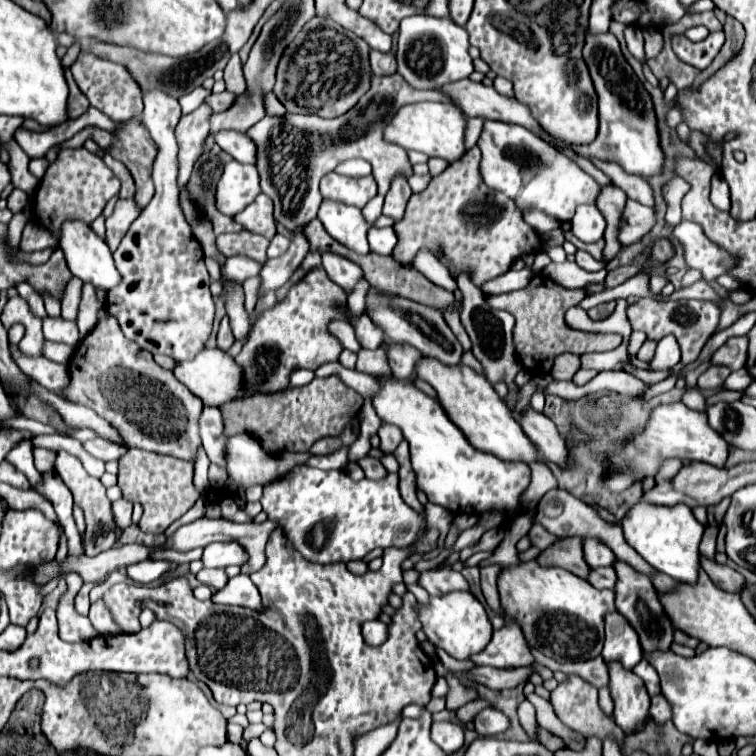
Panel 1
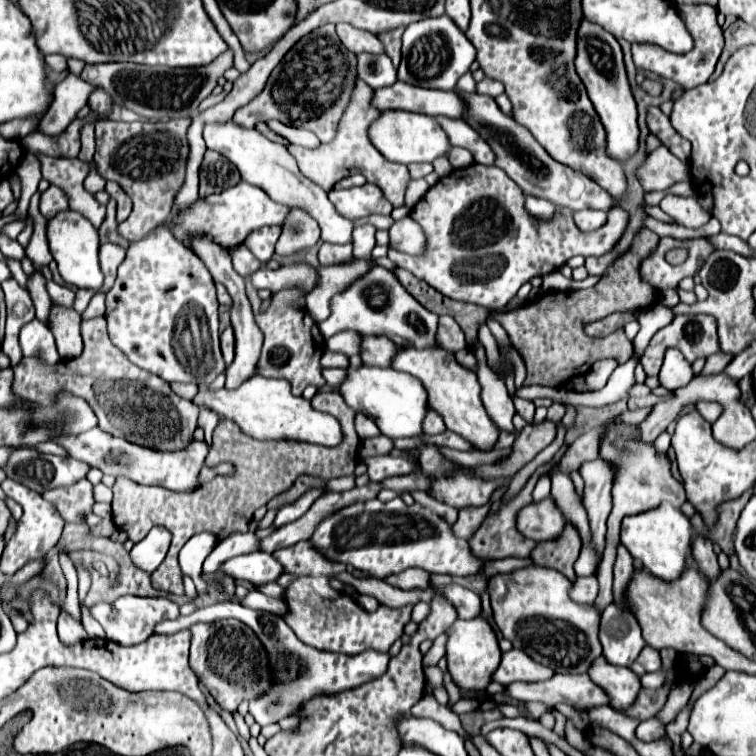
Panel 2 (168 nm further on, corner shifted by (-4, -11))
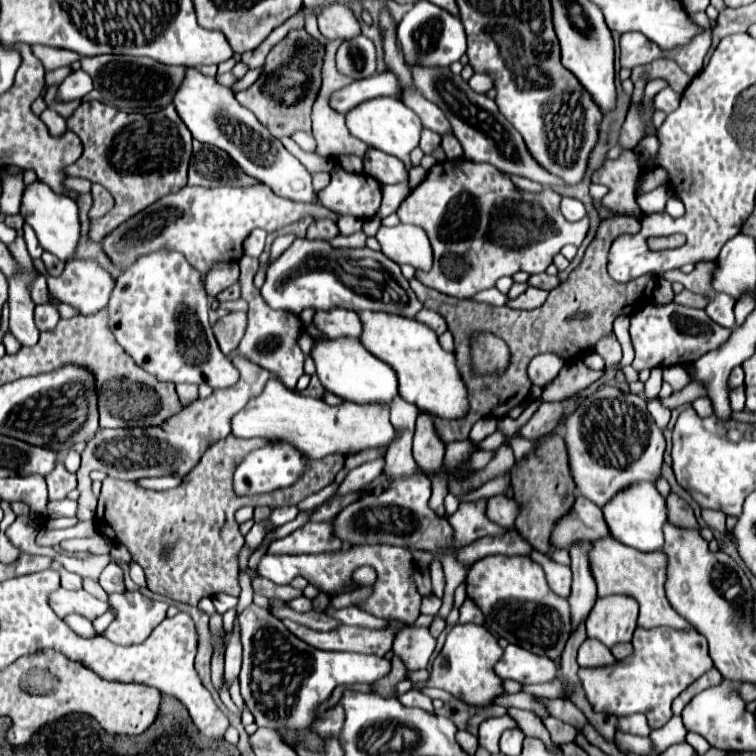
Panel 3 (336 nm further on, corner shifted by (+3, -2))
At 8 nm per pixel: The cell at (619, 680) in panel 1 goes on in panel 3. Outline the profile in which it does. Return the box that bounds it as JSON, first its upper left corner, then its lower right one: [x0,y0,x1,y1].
[577,638,617,668]

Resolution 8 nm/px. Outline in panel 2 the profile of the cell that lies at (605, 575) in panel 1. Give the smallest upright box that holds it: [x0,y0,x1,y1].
[570,575,598,605]

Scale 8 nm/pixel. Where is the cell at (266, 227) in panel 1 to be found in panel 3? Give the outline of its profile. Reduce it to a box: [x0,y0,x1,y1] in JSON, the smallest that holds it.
[243,228,267,258]

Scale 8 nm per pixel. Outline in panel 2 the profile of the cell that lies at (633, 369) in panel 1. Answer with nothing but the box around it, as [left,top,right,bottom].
[701,351,733,375]

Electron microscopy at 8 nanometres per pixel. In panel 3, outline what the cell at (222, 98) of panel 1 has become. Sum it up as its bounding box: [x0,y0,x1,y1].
[235,30,325,138]

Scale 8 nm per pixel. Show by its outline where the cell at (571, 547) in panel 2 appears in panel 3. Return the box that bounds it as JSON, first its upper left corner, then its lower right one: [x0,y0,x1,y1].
[513,434,575,556]

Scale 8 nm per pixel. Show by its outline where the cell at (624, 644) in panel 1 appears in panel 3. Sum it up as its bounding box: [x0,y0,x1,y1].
[587,598,637,648]

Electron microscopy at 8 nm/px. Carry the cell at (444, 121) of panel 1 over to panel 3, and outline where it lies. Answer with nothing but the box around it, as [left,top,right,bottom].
[347,98,423,164]

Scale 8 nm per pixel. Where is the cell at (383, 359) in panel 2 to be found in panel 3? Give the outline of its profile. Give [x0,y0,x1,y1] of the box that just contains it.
[313,310,363,340]

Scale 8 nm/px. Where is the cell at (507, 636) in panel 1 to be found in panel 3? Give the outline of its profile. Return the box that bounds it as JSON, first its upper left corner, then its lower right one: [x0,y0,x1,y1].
[495,644,557,684]

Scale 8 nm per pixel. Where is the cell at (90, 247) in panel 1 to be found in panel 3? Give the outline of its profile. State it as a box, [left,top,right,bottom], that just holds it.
[21,180,81,262]

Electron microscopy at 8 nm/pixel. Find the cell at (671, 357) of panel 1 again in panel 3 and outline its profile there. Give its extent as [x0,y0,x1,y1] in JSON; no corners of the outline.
[663,364,689,390]

